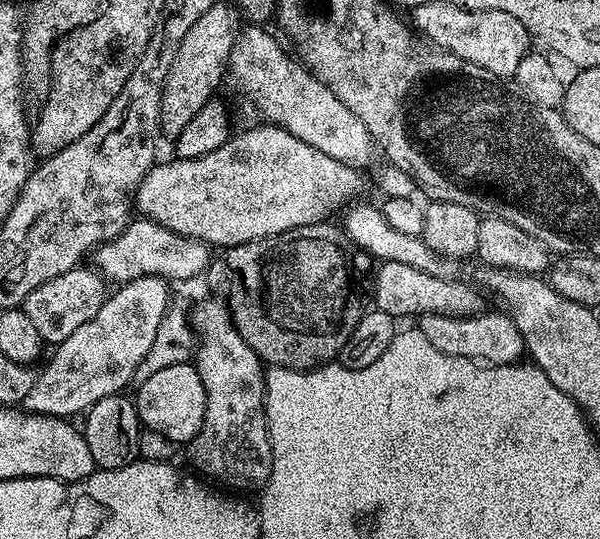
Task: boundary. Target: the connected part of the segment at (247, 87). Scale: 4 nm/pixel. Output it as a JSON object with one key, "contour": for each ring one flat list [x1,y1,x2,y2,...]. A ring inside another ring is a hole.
{"contour":[[252,28,241,35,234,43,234,50,230,54,229,73,234,74,238,81,238,86,250,97,250,102,263,114,267,123,284,128,292,132,304,144,324,152,324,156,332,156,332,160,340,160,346,166,356,166,366,168,366,165,373,160,376,155,376,143,374,137,364,128,364,120,352,112,333,94,318,77,311,74,305,65,297,57,290,58,290,54,269,34,266,28]]}

